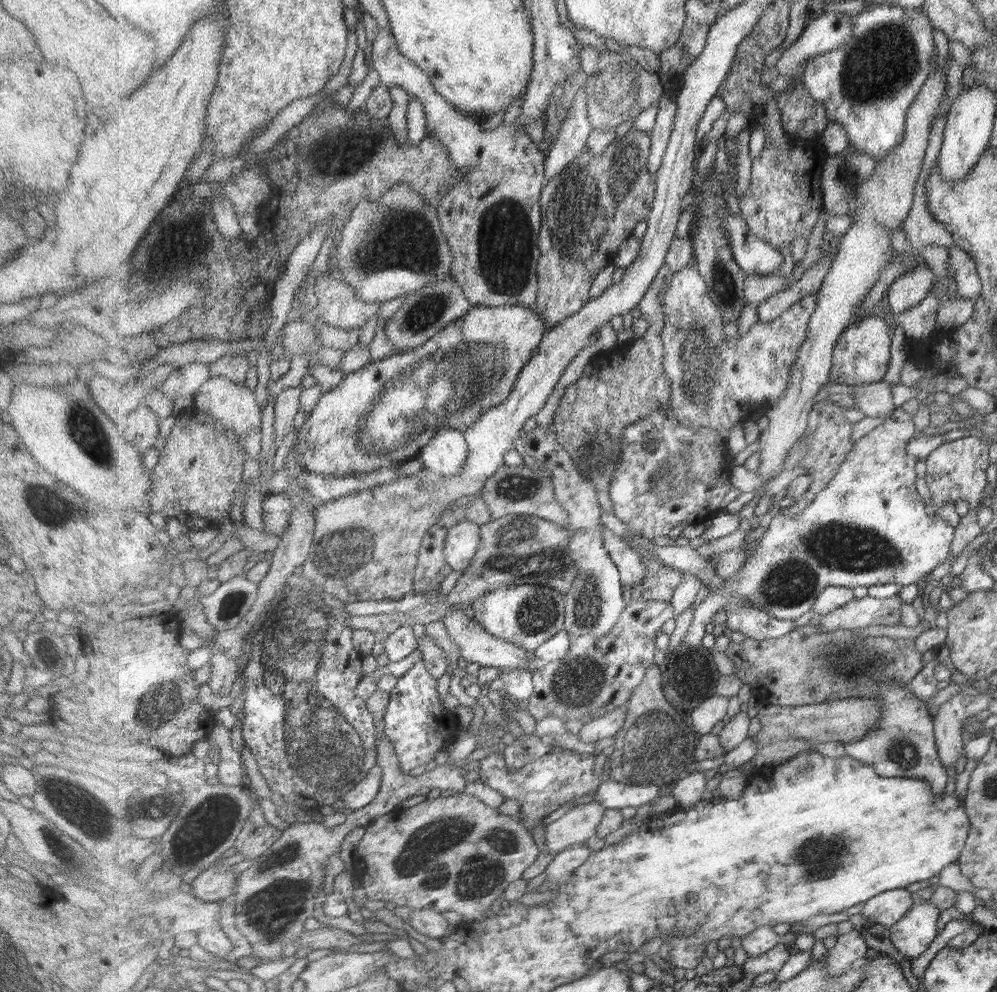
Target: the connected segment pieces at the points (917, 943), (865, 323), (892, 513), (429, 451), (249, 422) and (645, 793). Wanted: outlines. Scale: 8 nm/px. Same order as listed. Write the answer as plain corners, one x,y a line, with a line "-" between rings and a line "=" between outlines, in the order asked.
925,900
889,929
892,944
909,963
927,952
939,936
939,914
940,908
=
878,315
864,318
861,322
854,322
843,333
843,337
839,339
839,343
835,347
834,367
831,369
832,383
861,386
860,384
881,382
889,368
891,340
893,340
892,335
894,334
895,326
889,326
=
899,407
895,410
895,414
892,414
889,418
885,419
878,427
875,427
871,432
867,433
861,439
855,442
855,446
851,449
851,452
847,455
845,462
840,466
839,472
832,478
827,488
824,488
817,498
807,506
801,513
794,518
785,517
775,512
768,529
764,532
762,538
757,543
757,548
752,552
745,560
745,564
738,571
738,574
728,580
726,588
720,588
715,592
710,592
705,599
694,609
693,619
690,623
689,629
684,636
683,643
687,646
699,646
703,636
705,636
705,630
707,630
707,624
713,622
715,614
719,608
725,610
726,604
735,596
743,599
744,601
751,601
753,604
759,606
759,608
767,609
771,611
777,618
781,620
793,620
801,618
805,612
813,611
815,601
820,592
826,590
831,585
842,586
843,588
857,588
857,586
865,586
868,589
874,586
899,583
901,586
907,586
907,584
917,584
923,576
931,574
937,567
942,566
946,562
948,556
952,554
951,548
955,541
956,527
951,526
944,518
938,515
929,516
927,514
927,508
925,508
925,502
921,498
921,494
917,492
917,462
921,460
919,457
911,456
908,452
908,443
919,432
919,428
914,421
915,416
911,417
905,410
901,410
=
454,428
439,431
419,454
425,468
443,476
461,474
469,455
470,446
465,433
=
212,376
205,382
199,393
194,396
194,406
194,411
209,414
210,420
225,428
231,428
241,439
253,431
261,430
263,415
266,413
261,411
259,400
245,384
240,385
219,376
=
608,779
597,789
594,801
605,809
638,808
651,803
662,788
654,784
631,785

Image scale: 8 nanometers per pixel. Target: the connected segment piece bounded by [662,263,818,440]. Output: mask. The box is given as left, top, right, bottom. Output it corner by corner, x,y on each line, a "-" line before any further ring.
693,263
683,268
683,271
673,274
673,280
669,285
662,300
665,317
662,336
666,346
664,362
672,382
669,407
686,427
714,428
727,440
729,430
733,426
736,424
741,426
750,420
751,414
755,411
771,408
781,398
785,398
798,352
807,342
811,316
818,307
817,298
815,295
806,296
790,306
781,317
771,322
757,322
738,340
731,338
725,341
723,312
719,311
717,304
710,298
705,276
701,275
697,266

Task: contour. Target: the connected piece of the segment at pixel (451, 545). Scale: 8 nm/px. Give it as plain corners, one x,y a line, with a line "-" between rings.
464,520
450,530
446,539
446,559
454,570
466,571
478,554
482,527
476,522

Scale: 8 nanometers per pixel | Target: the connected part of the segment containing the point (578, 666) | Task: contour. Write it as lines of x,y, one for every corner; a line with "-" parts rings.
638,598
623,609
619,622
607,636
595,638
592,634
573,639
567,656
555,662
545,663
534,673
534,693
525,707
535,720
543,720
549,715
567,720
588,723
600,716
625,705
633,691
643,682
649,668
655,664
655,640
665,622
675,618
675,610
669,602
657,602

